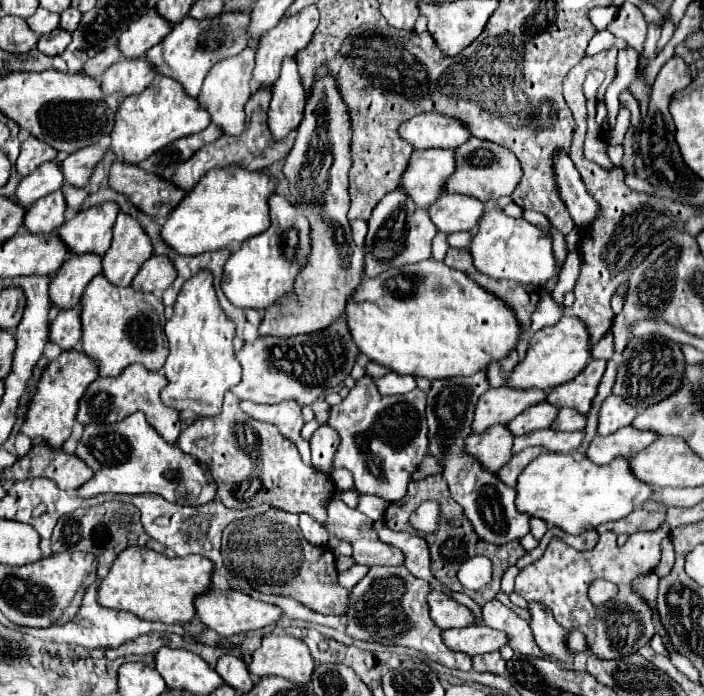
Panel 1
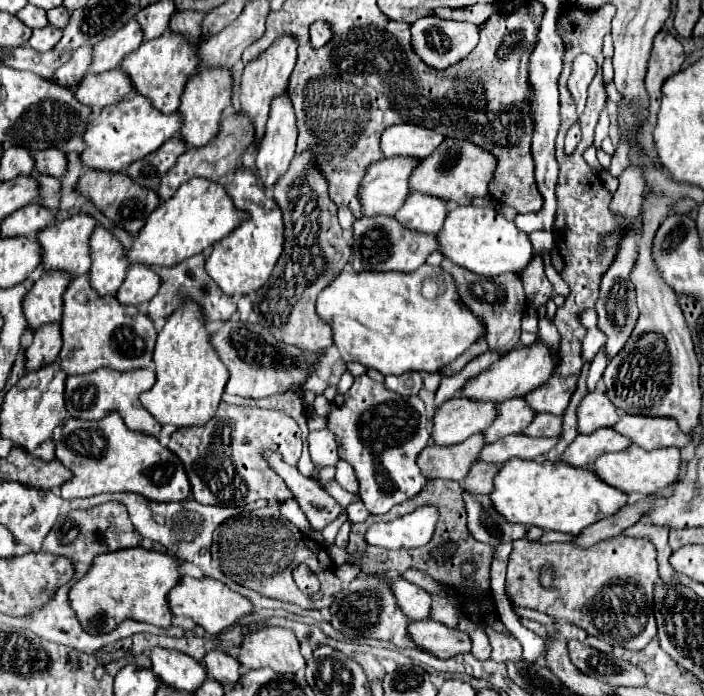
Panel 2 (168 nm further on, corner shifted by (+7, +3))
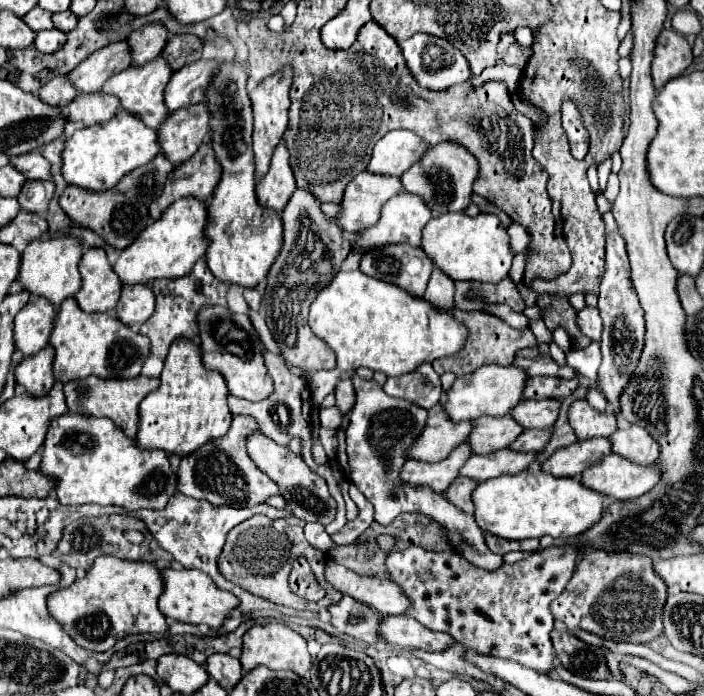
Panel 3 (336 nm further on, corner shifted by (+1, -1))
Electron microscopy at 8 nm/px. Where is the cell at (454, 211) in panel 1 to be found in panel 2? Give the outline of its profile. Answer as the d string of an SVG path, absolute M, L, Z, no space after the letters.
M410 192L406 204L396 212L396 220L406 228L418 232L440 232L444 226L444 216L448 216L450 208L446 200L436 200L436 196Z

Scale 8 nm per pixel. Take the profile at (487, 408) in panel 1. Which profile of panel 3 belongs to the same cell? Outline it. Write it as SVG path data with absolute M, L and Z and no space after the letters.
M436 410L428 416L426 428L418 434L418 440L410 444L406 458L422 462L444 460L458 444L466 440L472 430L472 422L452 422L446 420L444 410Z

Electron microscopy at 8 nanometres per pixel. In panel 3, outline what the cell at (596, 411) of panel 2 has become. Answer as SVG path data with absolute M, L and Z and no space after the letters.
M576 400L568 408L568 422L574 428L578 440L604 436L608 438L616 430L616 416L614 414L600 414L590 408L586 400Z

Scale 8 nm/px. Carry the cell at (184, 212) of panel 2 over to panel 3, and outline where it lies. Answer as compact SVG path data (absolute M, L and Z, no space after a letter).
M182 198L170 204L162 216L152 222L128 248L124 248L118 260L112 264L114 272L118 274L122 284L144 284L162 278L182 278L190 274L194 262L204 256L206 240L204 240L204 226L206 226L206 204L198 202L196 198Z

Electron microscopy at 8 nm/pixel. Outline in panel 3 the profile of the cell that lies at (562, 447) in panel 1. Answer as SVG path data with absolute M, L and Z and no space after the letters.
M508 448L492 452L490 456L472 454L466 460L466 464L460 468L460 474L466 478L472 478L476 482L484 482L484 480L502 476L502 474L518 474L518 472L526 470L534 458L536 458L536 454L512 452Z

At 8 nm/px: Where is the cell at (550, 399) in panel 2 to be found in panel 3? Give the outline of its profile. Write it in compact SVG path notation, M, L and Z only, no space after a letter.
M524 400L514 406L510 416L524 428L544 428L550 430L558 418L558 400Z

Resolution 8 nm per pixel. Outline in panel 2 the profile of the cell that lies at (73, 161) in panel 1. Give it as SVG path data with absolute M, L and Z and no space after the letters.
M48 148L48 150L36 152L34 158L36 158L36 170L40 174L48 174L54 178L62 178L66 174L66 168L68 168L66 152L58 148Z

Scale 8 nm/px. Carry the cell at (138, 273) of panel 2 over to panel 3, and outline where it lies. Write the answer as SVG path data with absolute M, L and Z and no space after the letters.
M146 284L124 286L116 306L116 318L126 326L144 324L154 312L154 294Z

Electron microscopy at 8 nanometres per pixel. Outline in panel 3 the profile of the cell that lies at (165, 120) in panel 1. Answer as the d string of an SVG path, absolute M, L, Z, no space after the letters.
M118 110L108 122L76 130L66 138L62 150L62 176L70 186L78 186L82 190L112 190L124 174L148 164L160 152L156 138L156 130L144 126L144 122L130 112Z

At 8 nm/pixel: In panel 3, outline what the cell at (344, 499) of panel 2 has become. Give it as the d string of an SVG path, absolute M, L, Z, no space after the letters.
M264 350L264 364L268 366L268 372L274 380L274 392L266 398L266 400L260 400L260 402L248 402L248 400L234 400L234 396L228 396L228 408L232 414L240 414L240 416L252 416L262 434L270 436L274 440L274 422L278 422L278 434L286 434L286 438L300 438L302 440L302 458L304 462L318 474L322 476L326 482L328 482L328 490L332 494L332 498L336 500L338 504L338 510L336 510L336 518L326 526L326 532L328 534L334 534L338 532L348 520L346 520L346 508L344 508L344 498L340 494L340 486L338 482L334 480L332 476L332 470L328 464L316 464L312 460L312 454L310 454L310 446L312 446L312 426L310 426L310 410L312 410L312 396L310 396L310 390L308 390L308 382L300 376L294 376L290 374L290 370L286 368L282 356L276 356L268 350Z

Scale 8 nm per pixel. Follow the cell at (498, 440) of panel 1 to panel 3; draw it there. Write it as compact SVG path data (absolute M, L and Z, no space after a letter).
M460 444L460 448L454 448L446 460L440 462L418 462L410 460L400 468L400 480L410 486L428 486L434 492L446 492L450 482L458 476L458 470L470 456L470 448L466 444Z

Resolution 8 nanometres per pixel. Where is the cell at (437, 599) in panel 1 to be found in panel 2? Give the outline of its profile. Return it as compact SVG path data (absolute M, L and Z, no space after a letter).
M392 576L390 584L392 584L392 590L396 594L398 606L402 608L402 612L406 616L410 616L412 620L428 620L430 618L430 614L432 614L432 594L428 594L426 590L410 584L402 576Z

